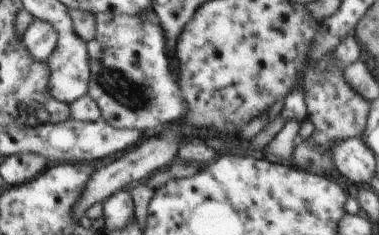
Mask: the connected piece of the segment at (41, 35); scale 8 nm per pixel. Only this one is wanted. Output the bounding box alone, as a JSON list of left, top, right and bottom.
[24,19,59,62]

